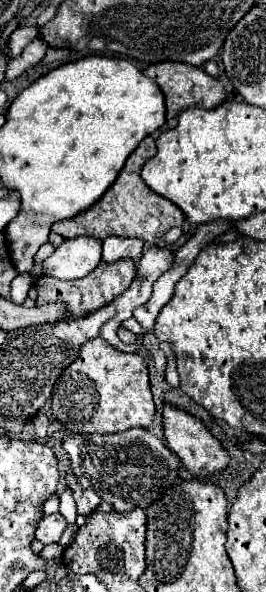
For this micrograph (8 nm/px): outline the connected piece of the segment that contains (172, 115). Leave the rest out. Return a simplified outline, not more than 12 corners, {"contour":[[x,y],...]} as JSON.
{"contour":[[158,62],[144,74],[160,86],[166,124],[186,108],[214,108],[224,86],[202,68]]}

